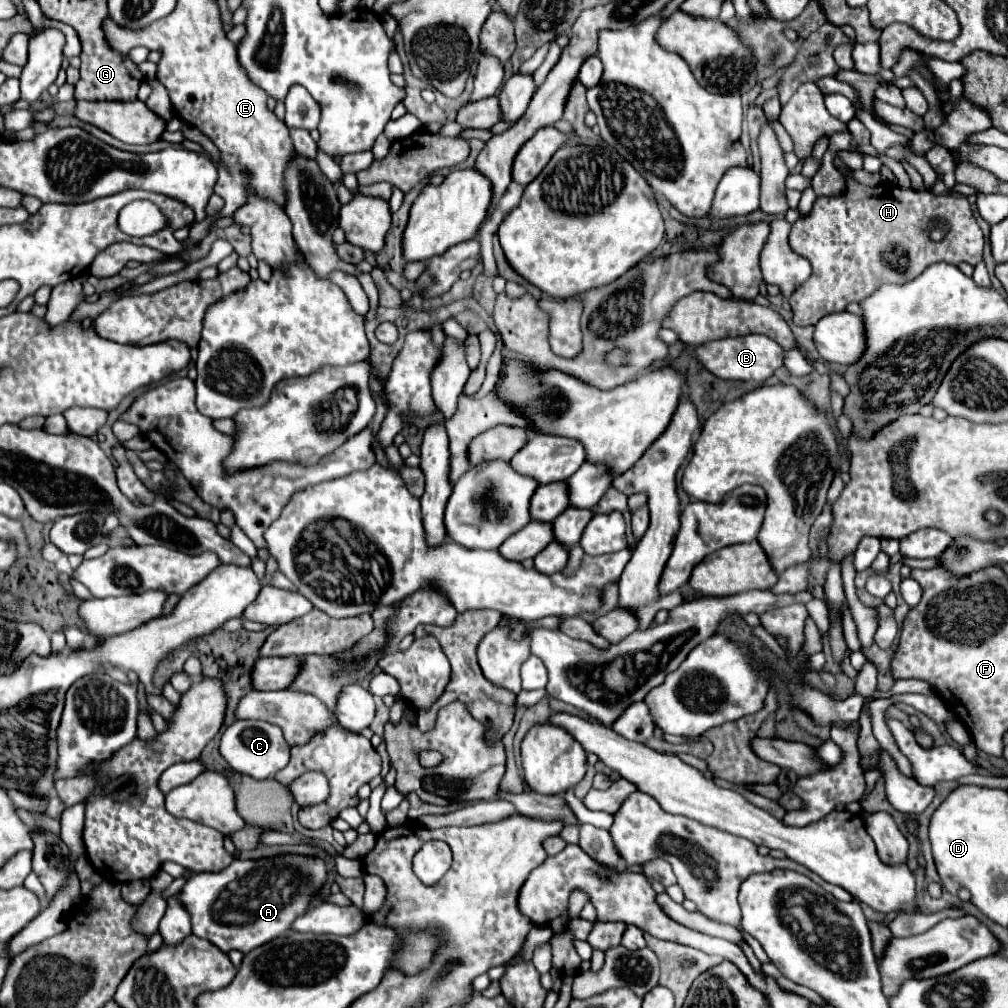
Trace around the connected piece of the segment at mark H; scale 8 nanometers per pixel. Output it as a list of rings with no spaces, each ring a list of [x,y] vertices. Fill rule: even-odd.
[[[846,176],[846,192],[842,196],[816,198],[812,210],[792,224],[790,246],[796,254],[806,256],[812,264],[812,276],[790,296],[794,324],[814,326],[818,318],[832,312],[842,312],[850,302],[860,302],[886,282],[906,282],[916,278],[934,262],[948,262],[954,266],[966,262],[976,266],[982,260],[984,235],[972,216],[966,196],[962,194],[932,196],[930,192],[902,190],[890,182],[882,182],[875,187],[862,186]],[[934,220],[940,220],[948,226],[948,232],[940,242],[932,242],[928,238]]]

